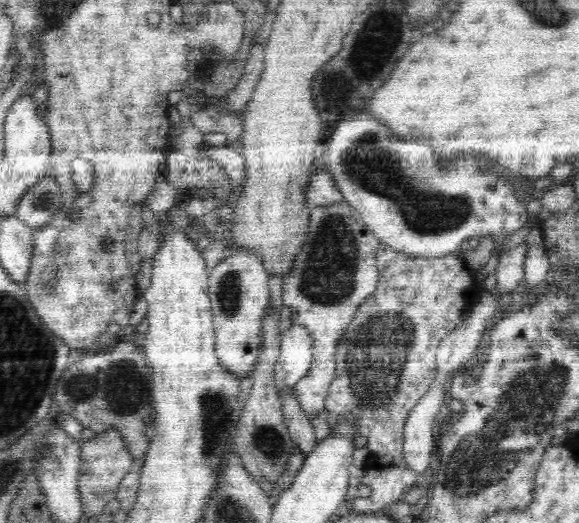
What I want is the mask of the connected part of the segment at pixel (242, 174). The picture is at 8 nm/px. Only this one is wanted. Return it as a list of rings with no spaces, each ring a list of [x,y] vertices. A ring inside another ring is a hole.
[[[200,142],[198,147],[200,158],[206,157],[218,162],[235,182],[237,188],[242,187],[244,180],[246,180],[246,169],[244,169],[245,161],[243,155],[237,146],[227,143],[223,146],[207,147],[205,149],[203,142]]]

